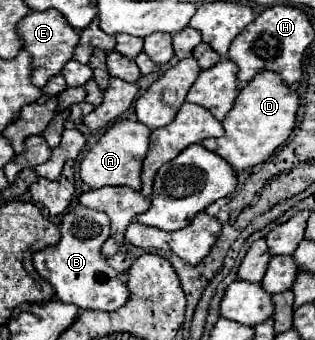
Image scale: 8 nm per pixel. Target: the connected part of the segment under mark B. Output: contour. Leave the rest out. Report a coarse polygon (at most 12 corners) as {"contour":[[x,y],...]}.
{"contour":[[104,212],[64,214],[60,242],[34,252],[60,302],[114,312],[124,278],[100,246]]}

